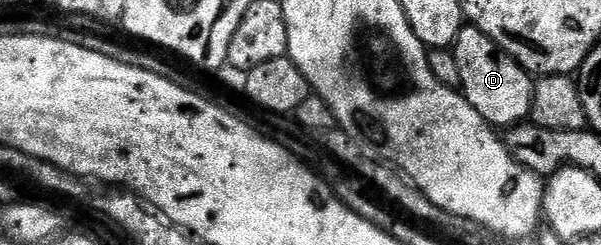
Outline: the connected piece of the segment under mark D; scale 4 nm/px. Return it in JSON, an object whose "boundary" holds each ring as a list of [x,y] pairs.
{"boundary":[[[472,26],[462,27],[451,50],[455,54],[455,62],[459,62],[460,91],[465,101],[488,124],[508,130],[513,125],[530,119],[533,111],[534,77],[512,56],[508,56],[491,37],[483,34],[483,30]]]}

